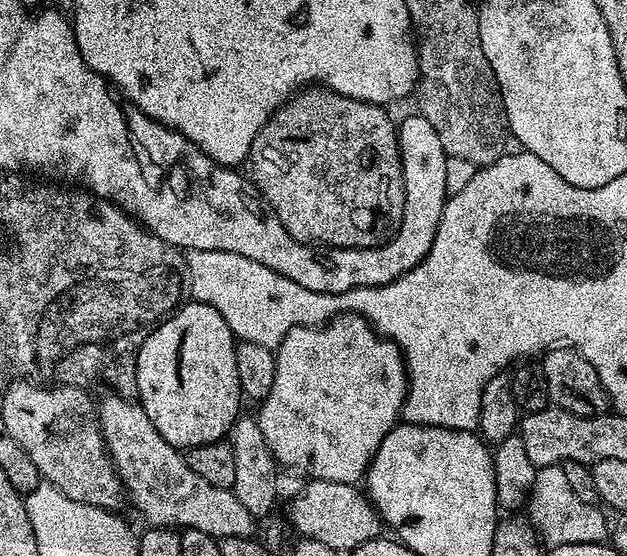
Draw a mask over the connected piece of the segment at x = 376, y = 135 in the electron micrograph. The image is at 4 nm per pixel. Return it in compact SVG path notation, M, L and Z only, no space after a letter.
M309 85L296 92L291 99L281 105L266 121L264 128L254 137L254 145L250 156L252 172L250 178L261 199L272 208L273 213L286 225L286 233L297 239L299 243L310 243L326 247L381 247L389 239L396 236L400 228L402 213L404 212L404 169L400 160L400 146L398 145L397 120L388 116L389 108L378 103L367 103L339 95L329 87Z

